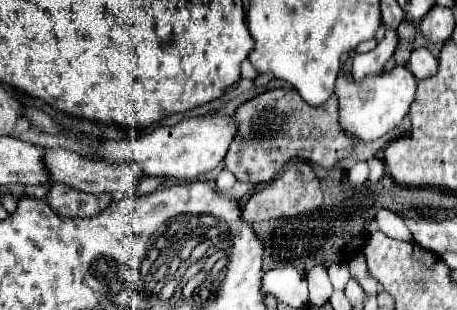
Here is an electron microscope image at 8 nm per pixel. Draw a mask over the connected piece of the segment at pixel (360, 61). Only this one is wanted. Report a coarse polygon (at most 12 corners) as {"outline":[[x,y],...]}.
{"outline":[[387,30],[375,50],[353,58],[353,80],[379,74],[399,44]]}

